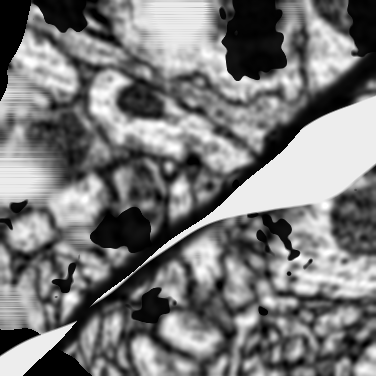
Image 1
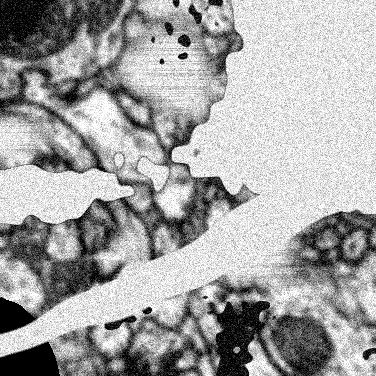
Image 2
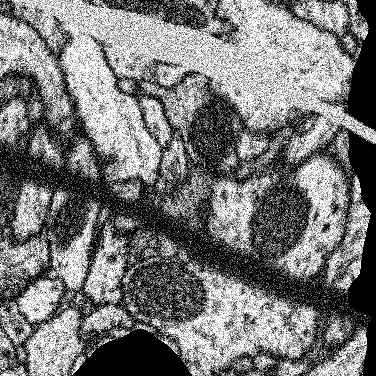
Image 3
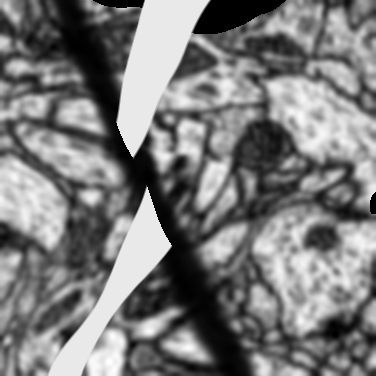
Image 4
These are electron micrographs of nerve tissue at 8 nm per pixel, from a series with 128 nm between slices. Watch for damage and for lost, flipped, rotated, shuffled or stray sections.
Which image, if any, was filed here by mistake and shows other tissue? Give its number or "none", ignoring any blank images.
none

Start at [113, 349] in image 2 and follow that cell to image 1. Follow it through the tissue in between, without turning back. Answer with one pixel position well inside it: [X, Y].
[30, 234]

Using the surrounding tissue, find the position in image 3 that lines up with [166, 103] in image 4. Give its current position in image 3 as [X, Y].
[140, 64]

